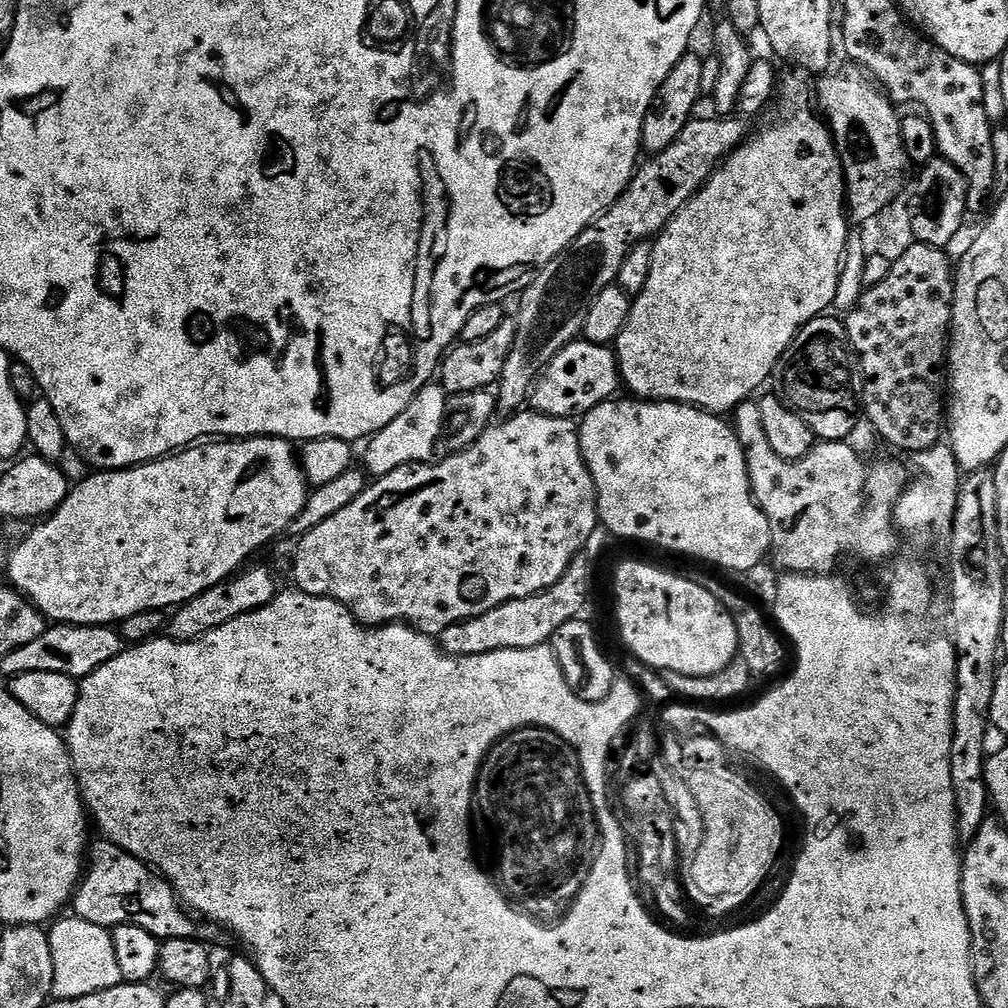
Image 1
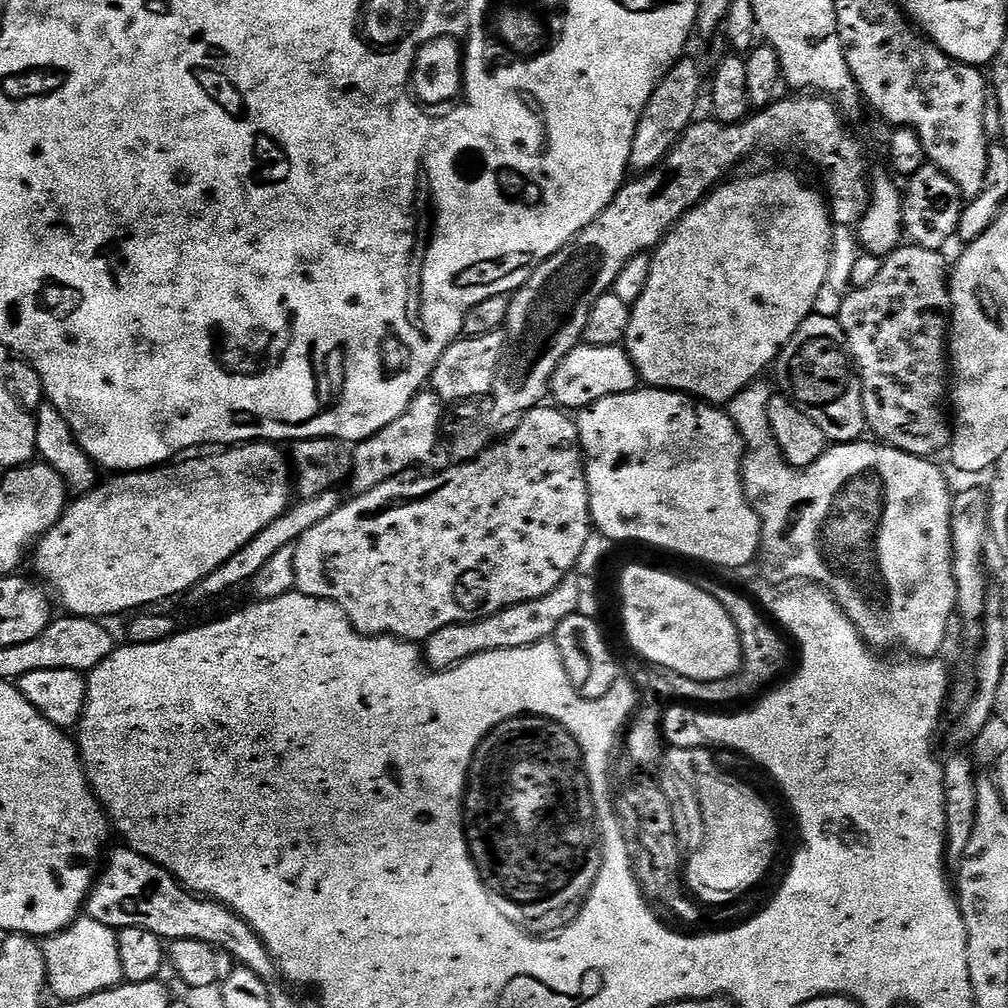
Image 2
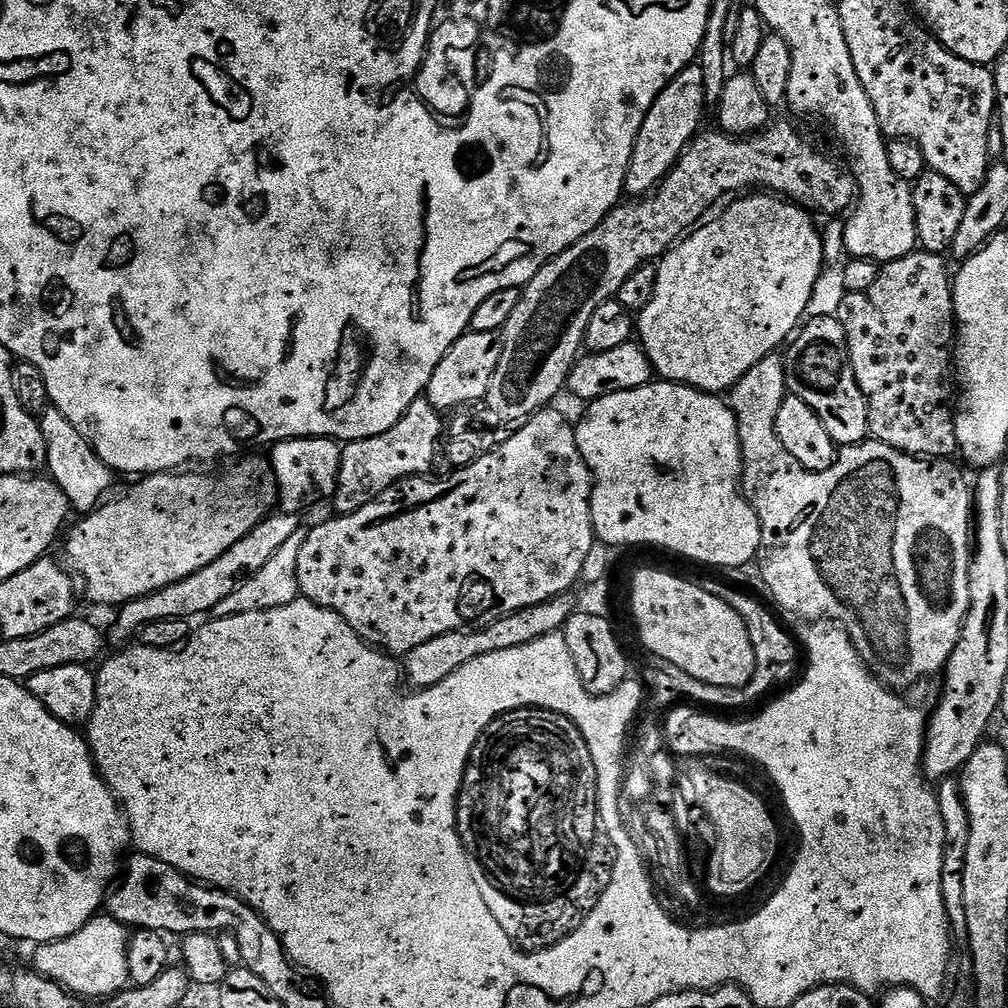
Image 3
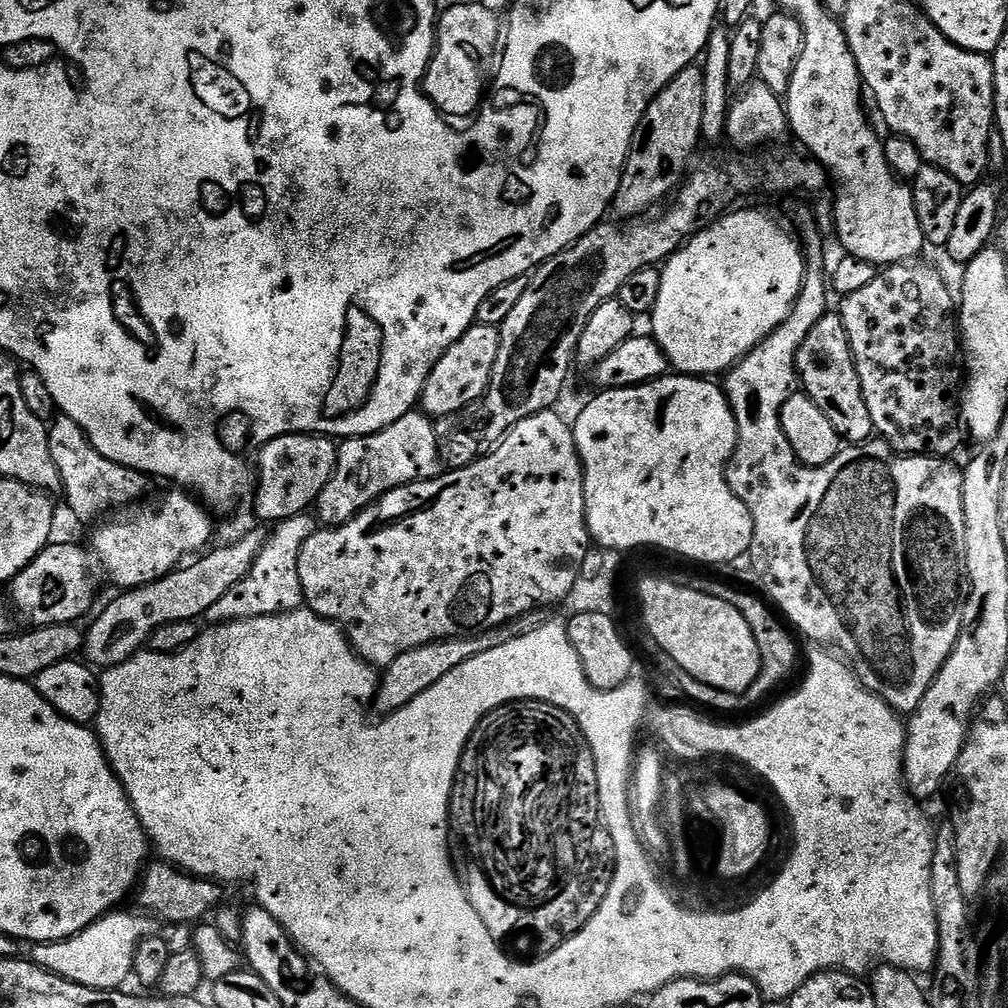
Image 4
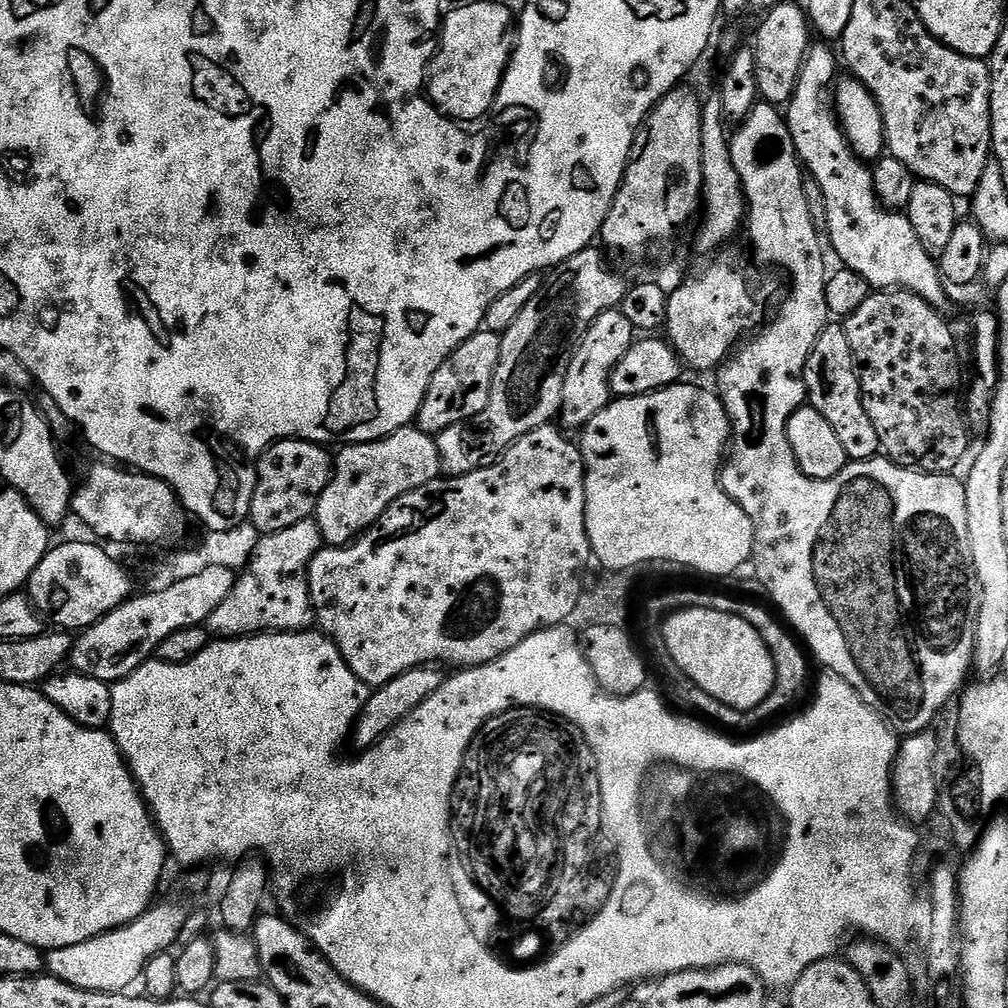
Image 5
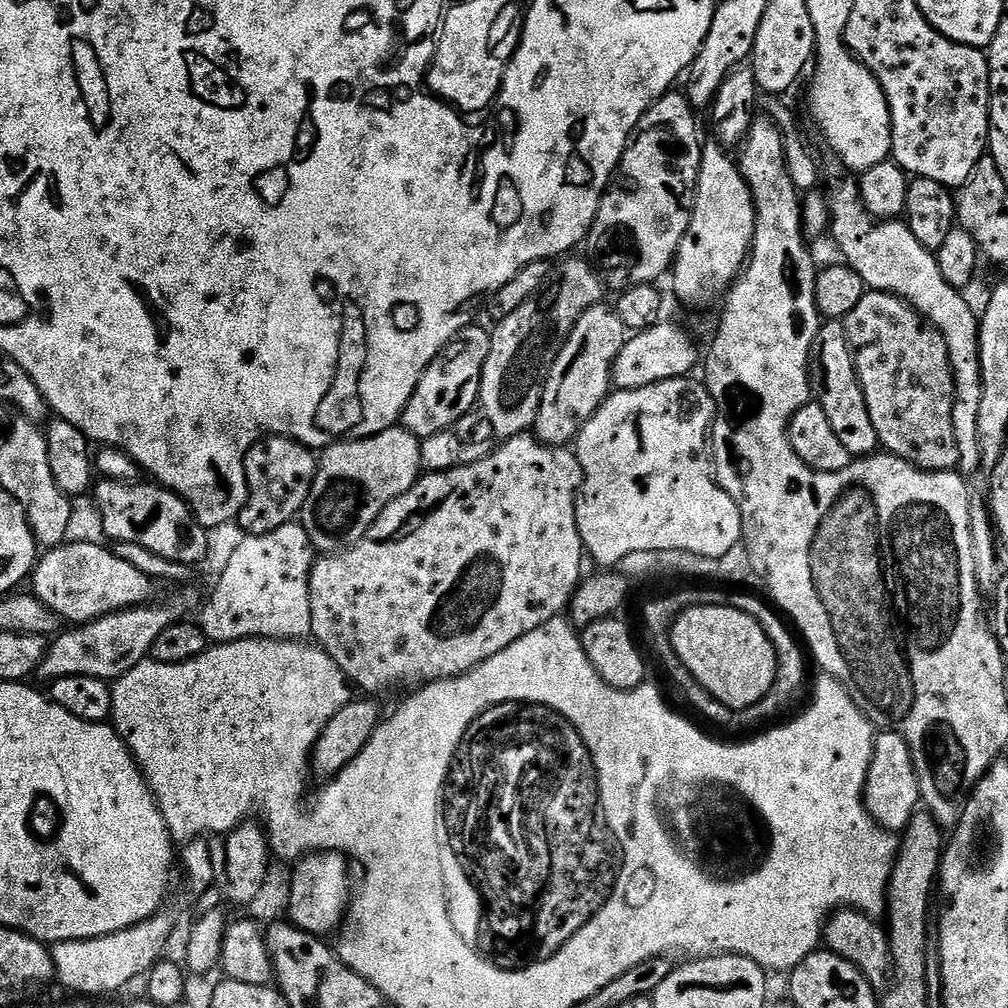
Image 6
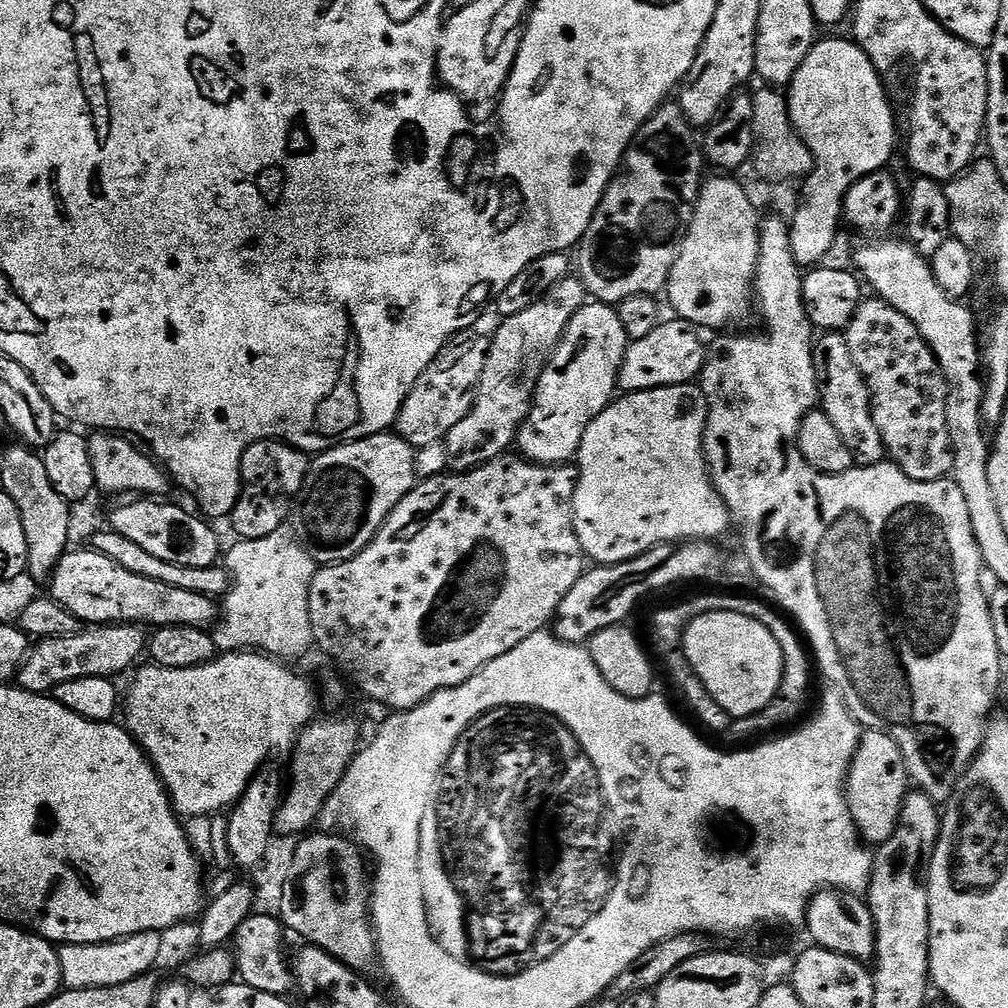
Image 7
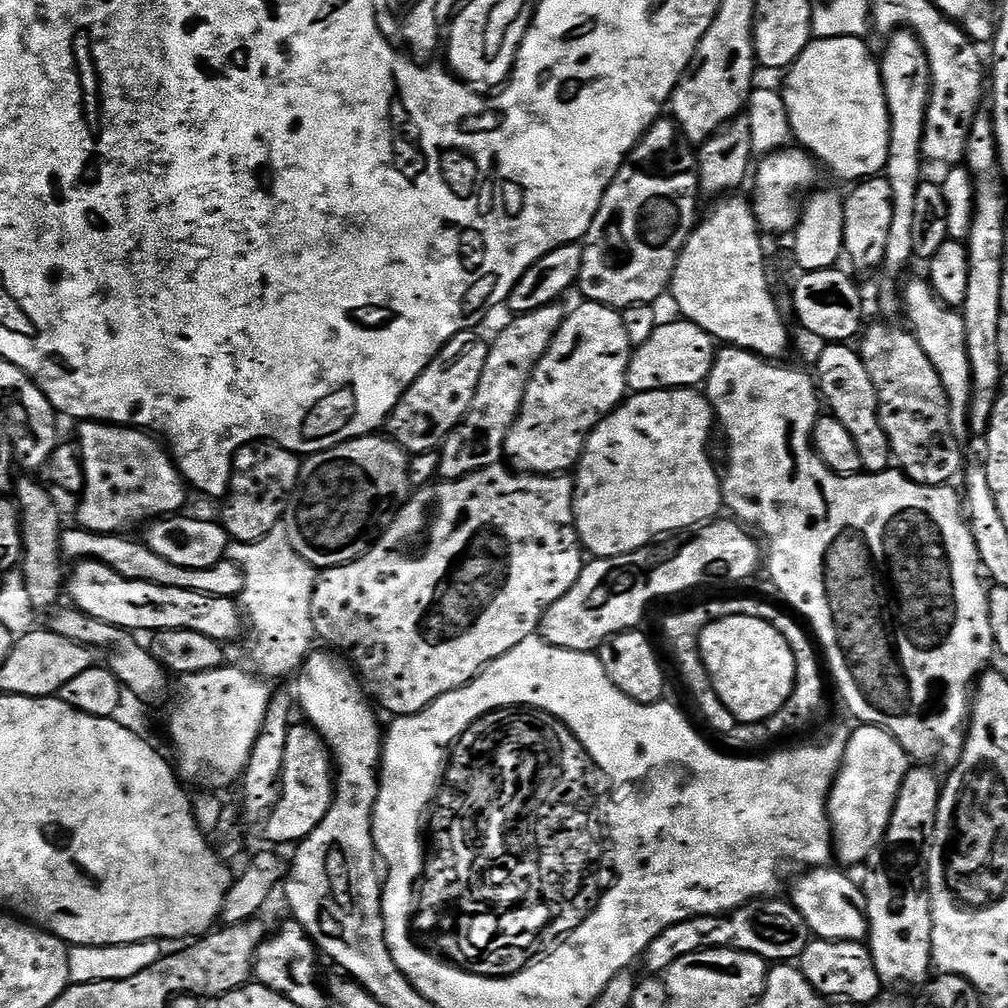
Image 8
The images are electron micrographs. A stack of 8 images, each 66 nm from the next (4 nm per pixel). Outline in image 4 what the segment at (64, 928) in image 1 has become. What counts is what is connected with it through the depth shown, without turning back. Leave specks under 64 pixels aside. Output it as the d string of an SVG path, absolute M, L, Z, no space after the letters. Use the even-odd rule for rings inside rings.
M113 910L101 920L95 920L86 930L82 930L78 935L72 936L69 940L53 940L50 944L32 944L30 958L38 966L42 966L47 972L58 974L70 982L78 982L87 988L106 988L109 990L119 989L124 986L132 976L134 966L134 954L142 940L153 935L153 921L147 915L139 914L135 916L132 912L125 910Z

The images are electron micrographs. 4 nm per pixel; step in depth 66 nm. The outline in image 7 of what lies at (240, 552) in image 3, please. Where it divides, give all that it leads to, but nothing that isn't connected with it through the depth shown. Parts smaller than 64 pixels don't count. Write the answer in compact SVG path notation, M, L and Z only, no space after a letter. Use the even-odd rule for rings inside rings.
M101 624L99 626L88 626L76 632L72 636L51 636L49 640L33 643L28 649L28 656L20 666L18 673L19 687L25 688L27 692L38 692L51 694L62 682L74 682L74 678L98 678L106 676L116 678L119 672L124 672L136 659L140 652L146 648L145 629L135 624Z

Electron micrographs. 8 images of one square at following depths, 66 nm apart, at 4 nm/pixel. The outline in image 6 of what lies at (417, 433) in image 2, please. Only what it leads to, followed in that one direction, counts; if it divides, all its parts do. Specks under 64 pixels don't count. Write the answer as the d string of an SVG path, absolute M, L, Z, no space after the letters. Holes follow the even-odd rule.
M393 426L365 440L341 440L323 449L304 511L298 517L317 553L335 554L353 548L389 502L414 487L424 468L421 443L402 426Z

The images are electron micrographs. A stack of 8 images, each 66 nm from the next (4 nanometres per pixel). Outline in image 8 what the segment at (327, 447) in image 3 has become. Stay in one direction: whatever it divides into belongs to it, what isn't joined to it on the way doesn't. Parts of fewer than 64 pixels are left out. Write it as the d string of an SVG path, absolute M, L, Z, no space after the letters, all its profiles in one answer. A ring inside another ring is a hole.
M271 442L247 444L236 451L232 459L232 481L228 483L228 494L222 500L224 531L233 541L258 542L285 519L288 502L300 481L301 463L297 453Z

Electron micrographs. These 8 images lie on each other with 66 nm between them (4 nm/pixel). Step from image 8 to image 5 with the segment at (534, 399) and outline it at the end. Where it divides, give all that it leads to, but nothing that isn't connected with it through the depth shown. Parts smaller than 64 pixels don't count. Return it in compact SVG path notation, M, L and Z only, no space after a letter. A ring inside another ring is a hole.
M618 310L603 312L594 318L594 322L584 331L578 343L571 349L568 356L568 369L564 375L564 389L562 402L558 413L558 420L565 429L583 429L585 424L592 421L592 417L605 408L610 402L610 374L614 366L618 366L620 359L630 350L634 343L634 330L626 319L626 314Z

